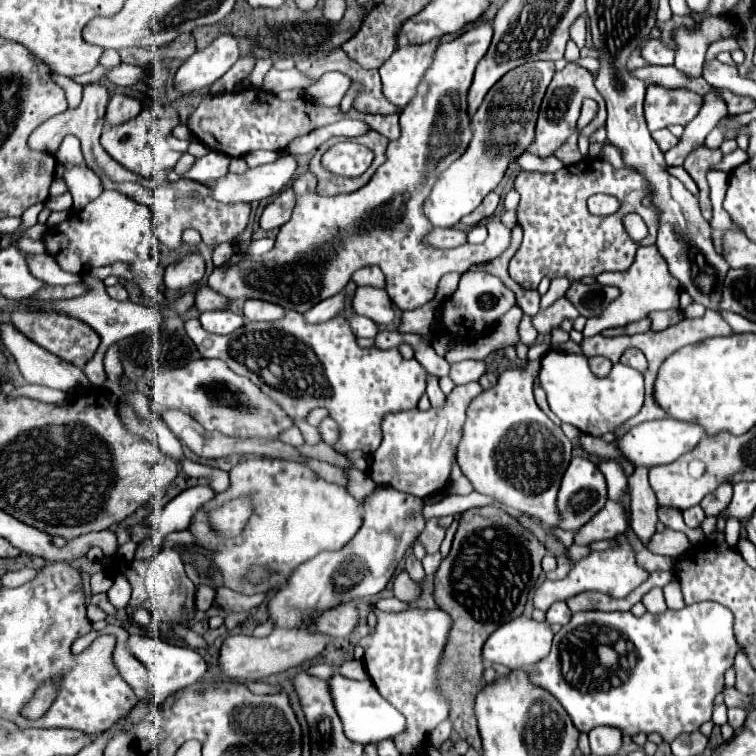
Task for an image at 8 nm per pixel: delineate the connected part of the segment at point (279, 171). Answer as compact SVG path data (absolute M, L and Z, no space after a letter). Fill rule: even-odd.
M284 154L272 164L250 168L242 176L228 174L216 180L212 186L212 196L224 204L264 200L282 192L290 184L296 168L296 158L292 154Z

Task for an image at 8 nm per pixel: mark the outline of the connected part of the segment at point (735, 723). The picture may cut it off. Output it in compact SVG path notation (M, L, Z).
M730 708L728 710L728 724L738 730L744 726L744 720L746 720L746 712L744 710L738 710L738 708Z

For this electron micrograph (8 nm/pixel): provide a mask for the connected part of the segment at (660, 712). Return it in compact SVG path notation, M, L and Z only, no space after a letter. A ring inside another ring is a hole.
M698 602L692 606L684 606L682 610L666 610L664 614L644 614L642 618L636 618L632 612L602 612L602 610L584 610L584 612L574 612L570 622L560 628L560 632L554 636L552 650L550 654L540 660L538 664L532 666L532 682L546 688L552 692L558 702L564 706L564 710L570 714L574 726L580 732L590 732L596 726L614 726L620 728L624 734L634 736L636 732L658 732L664 742L672 742L678 734L682 732L694 732L698 730L704 722L712 718L712 708L714 708L714 698L716 694L724 688L724 672L732 666L734 654L736 654L736 638L734 638L734 616L728 608L716 602Z

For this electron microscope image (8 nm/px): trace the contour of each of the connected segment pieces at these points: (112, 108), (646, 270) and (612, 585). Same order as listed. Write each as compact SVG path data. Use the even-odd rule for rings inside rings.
M112 96L106 108L106 124L116 126L132 120L140 112L140 102L128 96Z
M640 246L634 264L624 270L624 272L602 272L596 276L596 282L614 286L620 290L620 296L602 312L602 316L591 317L582 331L583 336L596 336L606 328L616 328L616 326L626 326L630 322L642 320L648 316L648 312L654 310L682 310L688 304L692 304L692 298L688 292L682 288L682 284L668 272L666 260L660 256L656 246Z
M620 536L620 546L618 548L592 552L590 556L574 562L570 574L564 580L544 580L538 586L538 590L534 592L534 608L548 610L550 604L554 604L558 600L568 600L570 596L580 594L580 592L586 592L586 590L596 590L596 592L608 594L612 598L626 598L646 578L648 578L648 572L642 570L642 568L638 568L632 546L626 542L626 538Z

